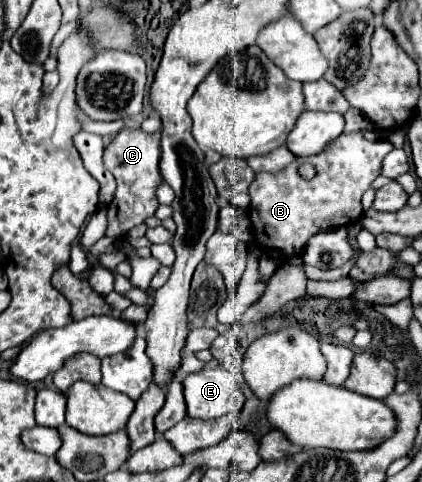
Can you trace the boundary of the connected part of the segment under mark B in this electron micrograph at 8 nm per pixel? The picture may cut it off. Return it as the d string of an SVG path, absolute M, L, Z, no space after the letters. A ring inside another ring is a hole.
M361 132L341 134L321 154L309 158L297 158L287 170L277 174L261 172L249 186L251 204L247 208L255 228L255 242L263 250L279 252L283 258L301 256L307 240L321 230L349 226L363 214L361 196L371 188L373 180L381 174L383 158L393 150L387 140L367 142ZM307 162L315 166L317 176L313 180L299 176L299 166Z

